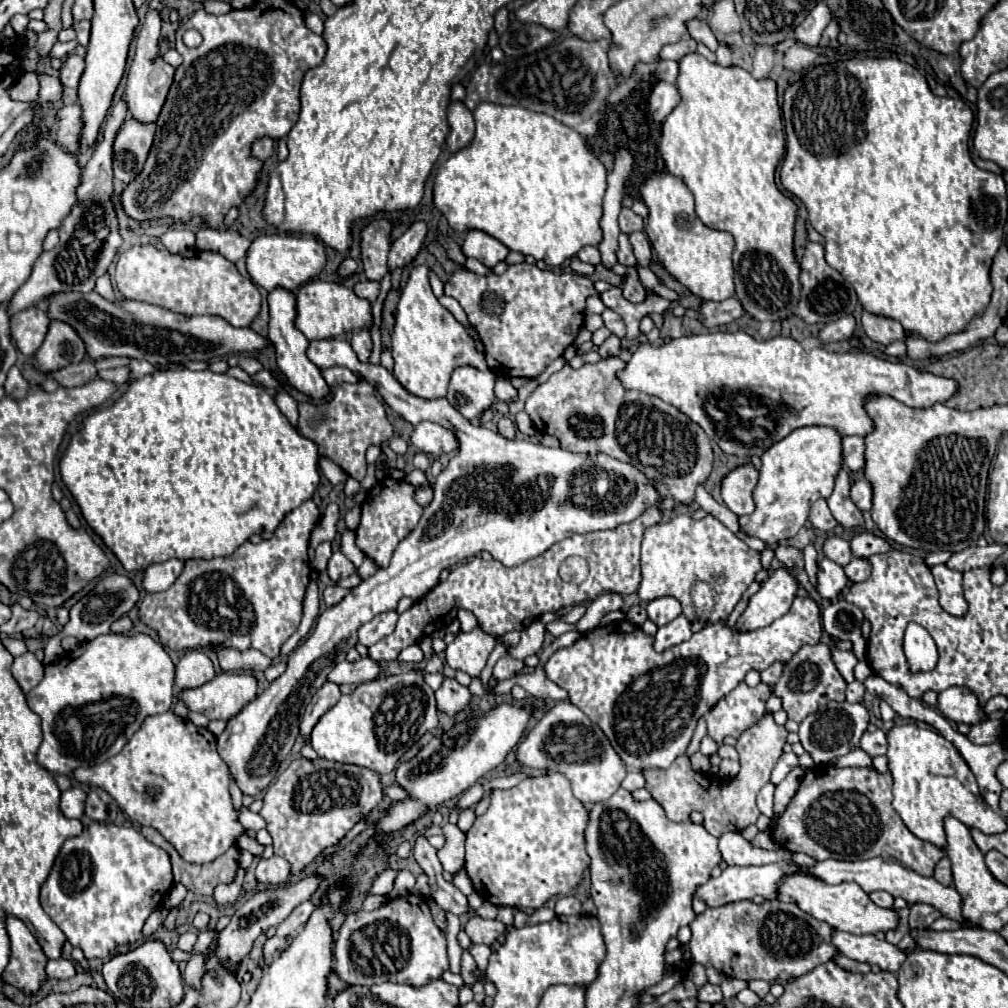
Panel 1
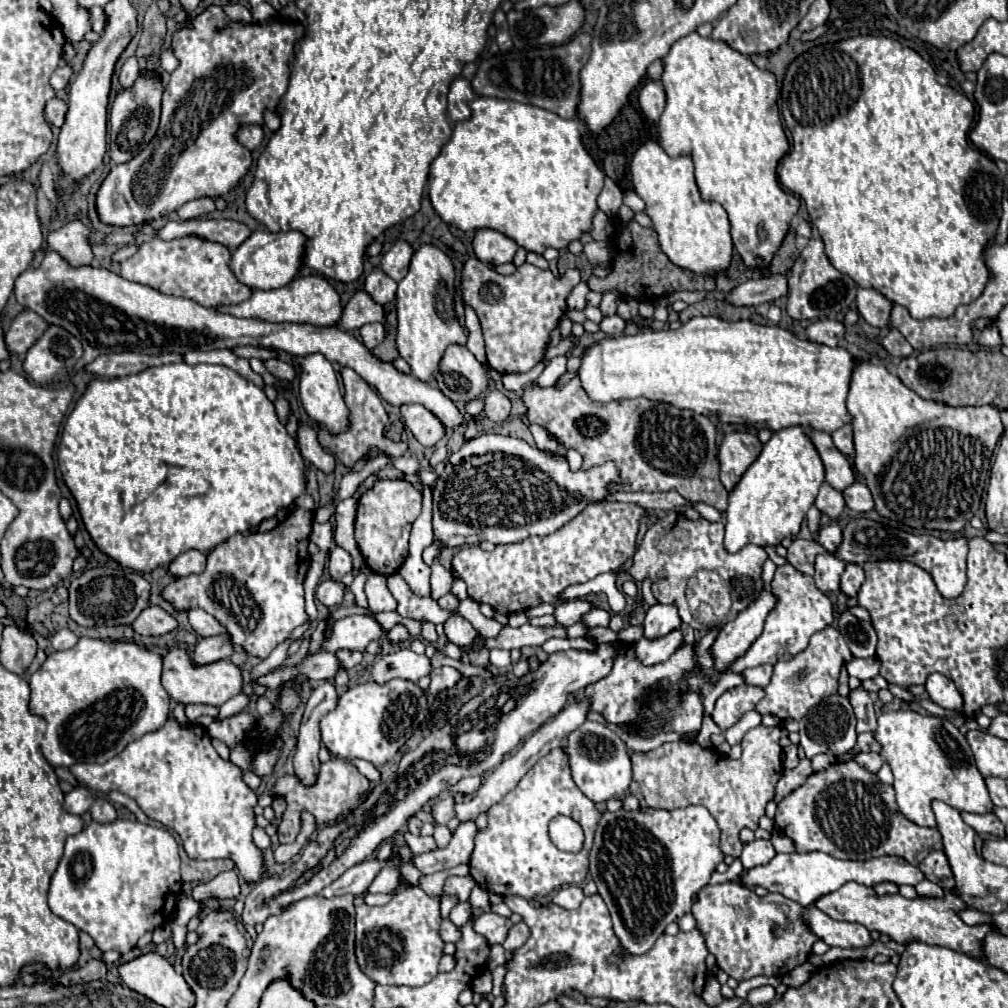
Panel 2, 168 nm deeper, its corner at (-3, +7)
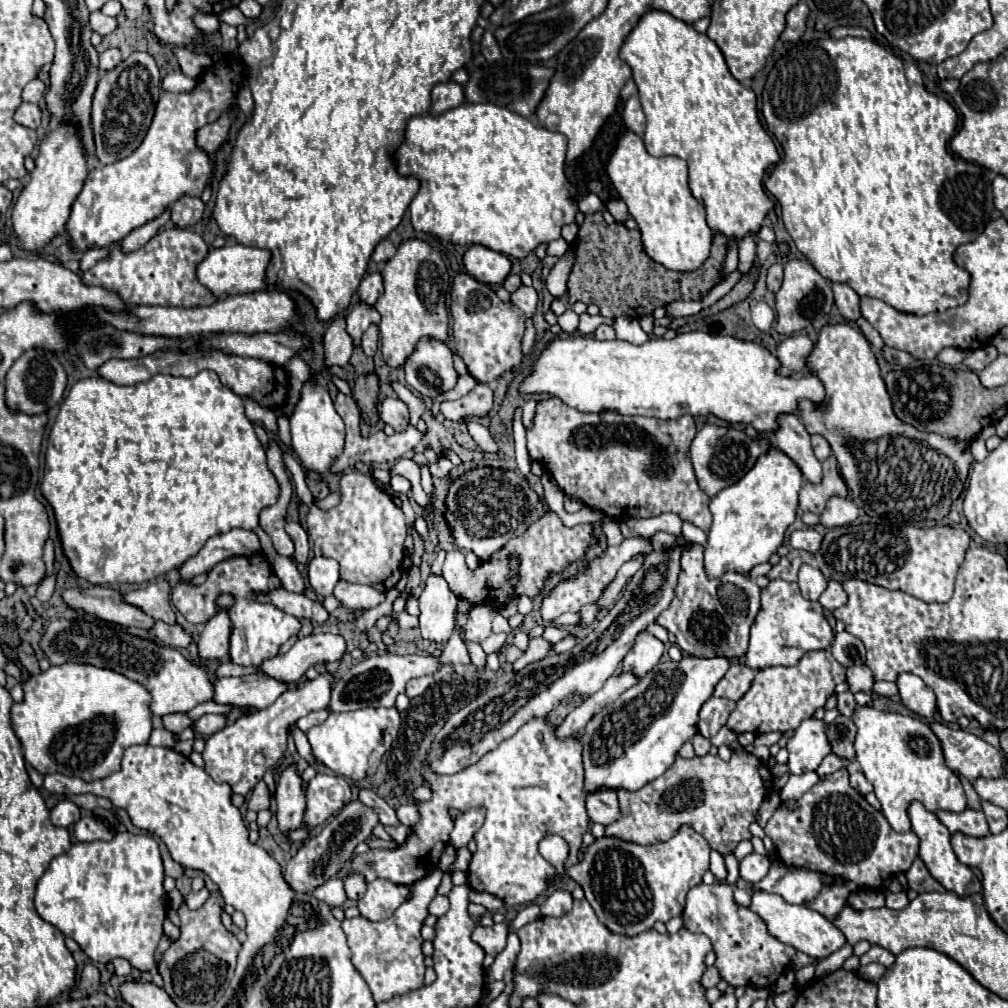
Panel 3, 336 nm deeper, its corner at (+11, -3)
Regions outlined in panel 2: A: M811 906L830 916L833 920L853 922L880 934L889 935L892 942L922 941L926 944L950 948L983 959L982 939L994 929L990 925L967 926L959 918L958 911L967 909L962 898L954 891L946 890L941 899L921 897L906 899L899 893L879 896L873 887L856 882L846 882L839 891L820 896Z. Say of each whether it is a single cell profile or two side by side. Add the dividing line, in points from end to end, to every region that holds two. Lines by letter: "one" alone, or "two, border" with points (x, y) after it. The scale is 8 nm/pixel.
A: one

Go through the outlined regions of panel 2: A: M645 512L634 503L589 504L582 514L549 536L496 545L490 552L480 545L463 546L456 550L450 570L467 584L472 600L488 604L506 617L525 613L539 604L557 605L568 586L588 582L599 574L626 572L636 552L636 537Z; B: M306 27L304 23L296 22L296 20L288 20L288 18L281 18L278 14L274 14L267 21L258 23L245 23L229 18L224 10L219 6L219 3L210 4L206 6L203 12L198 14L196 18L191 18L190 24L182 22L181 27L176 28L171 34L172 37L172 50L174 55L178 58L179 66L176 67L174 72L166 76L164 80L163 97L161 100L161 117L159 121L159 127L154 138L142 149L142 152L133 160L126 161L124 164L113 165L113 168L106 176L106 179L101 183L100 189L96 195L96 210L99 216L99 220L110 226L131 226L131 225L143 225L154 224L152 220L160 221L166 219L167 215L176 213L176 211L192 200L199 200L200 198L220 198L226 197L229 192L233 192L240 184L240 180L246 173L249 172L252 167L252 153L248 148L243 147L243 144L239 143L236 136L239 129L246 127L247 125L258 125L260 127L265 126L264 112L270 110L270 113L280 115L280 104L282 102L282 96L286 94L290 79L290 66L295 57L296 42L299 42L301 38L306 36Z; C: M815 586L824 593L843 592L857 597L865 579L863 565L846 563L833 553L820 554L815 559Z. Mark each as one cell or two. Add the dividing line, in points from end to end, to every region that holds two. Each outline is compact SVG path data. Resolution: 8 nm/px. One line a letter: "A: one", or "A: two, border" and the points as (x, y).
A: one
B: one
C: two, border (847, 563), (840, 577), (839, 589), (841, 591)

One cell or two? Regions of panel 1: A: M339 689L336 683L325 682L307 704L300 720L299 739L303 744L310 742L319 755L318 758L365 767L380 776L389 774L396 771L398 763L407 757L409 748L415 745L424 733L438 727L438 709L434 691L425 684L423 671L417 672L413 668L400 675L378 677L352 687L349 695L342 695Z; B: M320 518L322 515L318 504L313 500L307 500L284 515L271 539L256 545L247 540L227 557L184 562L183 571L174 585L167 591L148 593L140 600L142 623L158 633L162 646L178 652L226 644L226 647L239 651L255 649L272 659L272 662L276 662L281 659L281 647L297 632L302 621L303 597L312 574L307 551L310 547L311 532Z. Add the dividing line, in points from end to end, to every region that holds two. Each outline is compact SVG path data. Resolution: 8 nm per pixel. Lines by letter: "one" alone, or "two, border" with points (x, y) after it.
A: two, border (341, 694), (336, 702), (312, 727), (309, 735), (310, 741)
B: one

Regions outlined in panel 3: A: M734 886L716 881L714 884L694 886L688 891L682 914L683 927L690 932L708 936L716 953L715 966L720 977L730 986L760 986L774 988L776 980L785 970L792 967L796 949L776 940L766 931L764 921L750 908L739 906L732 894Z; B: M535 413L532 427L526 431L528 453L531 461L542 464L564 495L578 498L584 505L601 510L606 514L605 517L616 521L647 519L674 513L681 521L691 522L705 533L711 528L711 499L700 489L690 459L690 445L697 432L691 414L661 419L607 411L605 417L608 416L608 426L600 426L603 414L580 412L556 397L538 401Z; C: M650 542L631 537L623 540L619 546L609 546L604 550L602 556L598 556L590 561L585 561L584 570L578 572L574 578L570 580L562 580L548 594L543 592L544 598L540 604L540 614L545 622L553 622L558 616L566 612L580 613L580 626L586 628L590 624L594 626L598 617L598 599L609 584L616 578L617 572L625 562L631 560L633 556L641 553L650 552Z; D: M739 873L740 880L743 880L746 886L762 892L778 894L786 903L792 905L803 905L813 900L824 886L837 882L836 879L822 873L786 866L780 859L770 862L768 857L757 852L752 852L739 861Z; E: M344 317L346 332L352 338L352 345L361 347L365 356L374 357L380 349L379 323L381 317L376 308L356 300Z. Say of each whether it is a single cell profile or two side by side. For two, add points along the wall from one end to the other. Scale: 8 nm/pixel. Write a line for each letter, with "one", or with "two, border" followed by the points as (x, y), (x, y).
A: one
B: one
C: one
D: two, border (771, 862), (764, 877), (751, 887)
E: two, border (378, 325), (372, 323), (363, 332), (360, 338), (361, 346)

